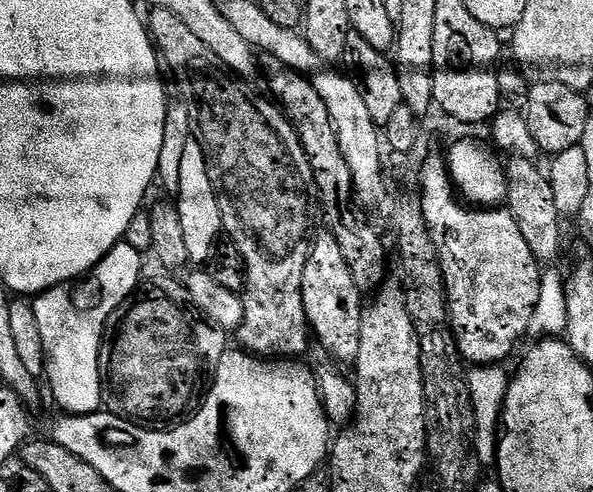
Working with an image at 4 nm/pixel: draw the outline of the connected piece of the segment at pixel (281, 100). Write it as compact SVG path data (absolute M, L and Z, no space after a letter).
M262 53L259 66L262 71L265 69L265 74L269 77L268 93L275 99L276 105L281 107L282 114L288 118L303 144L303 152L311 164L313 173L312 185L316 193L317 190L321 193L321 206L325 209L326 220L329 221L328 229L343 252L343 260L347 260L347 268L351 268L355 284L362 292L376 291L387 278L385 246L381 243L376 228L365 219L364 212L353 207L355 195L351 168L347 168L347 160L343 160L331 114L323 104L323 96L319 96L319 92L313 86L312 77L283 65L275 56Z

